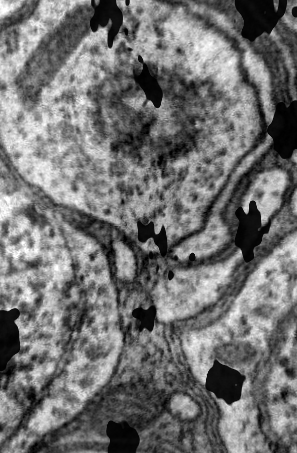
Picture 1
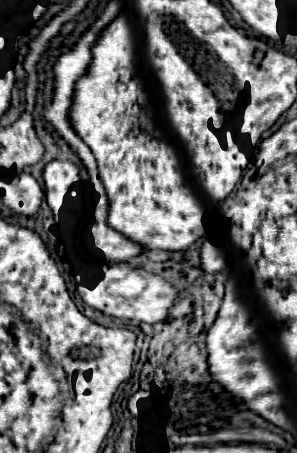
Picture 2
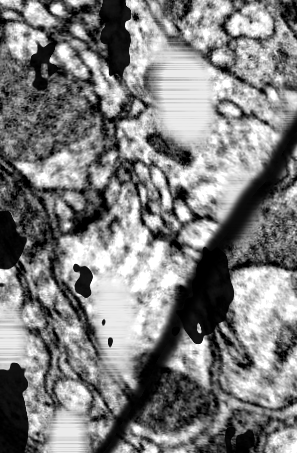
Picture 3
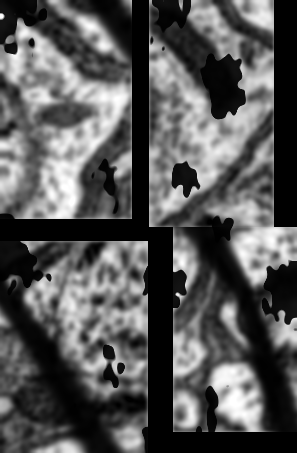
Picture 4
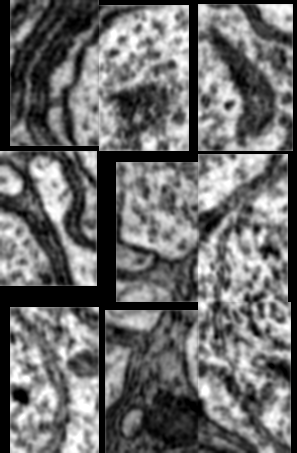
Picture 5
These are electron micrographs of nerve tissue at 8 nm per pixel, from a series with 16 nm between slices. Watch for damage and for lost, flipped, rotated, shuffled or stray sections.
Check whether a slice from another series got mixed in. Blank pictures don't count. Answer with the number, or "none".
3

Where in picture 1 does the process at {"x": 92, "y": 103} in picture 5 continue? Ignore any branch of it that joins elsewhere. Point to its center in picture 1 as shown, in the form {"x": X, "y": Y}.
{"x": 35, "y": 77}

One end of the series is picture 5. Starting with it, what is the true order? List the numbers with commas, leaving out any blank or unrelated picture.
5, 2, 1, 4

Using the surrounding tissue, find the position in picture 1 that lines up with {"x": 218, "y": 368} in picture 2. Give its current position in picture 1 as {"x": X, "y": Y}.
{"x": 107, "y": 372}

